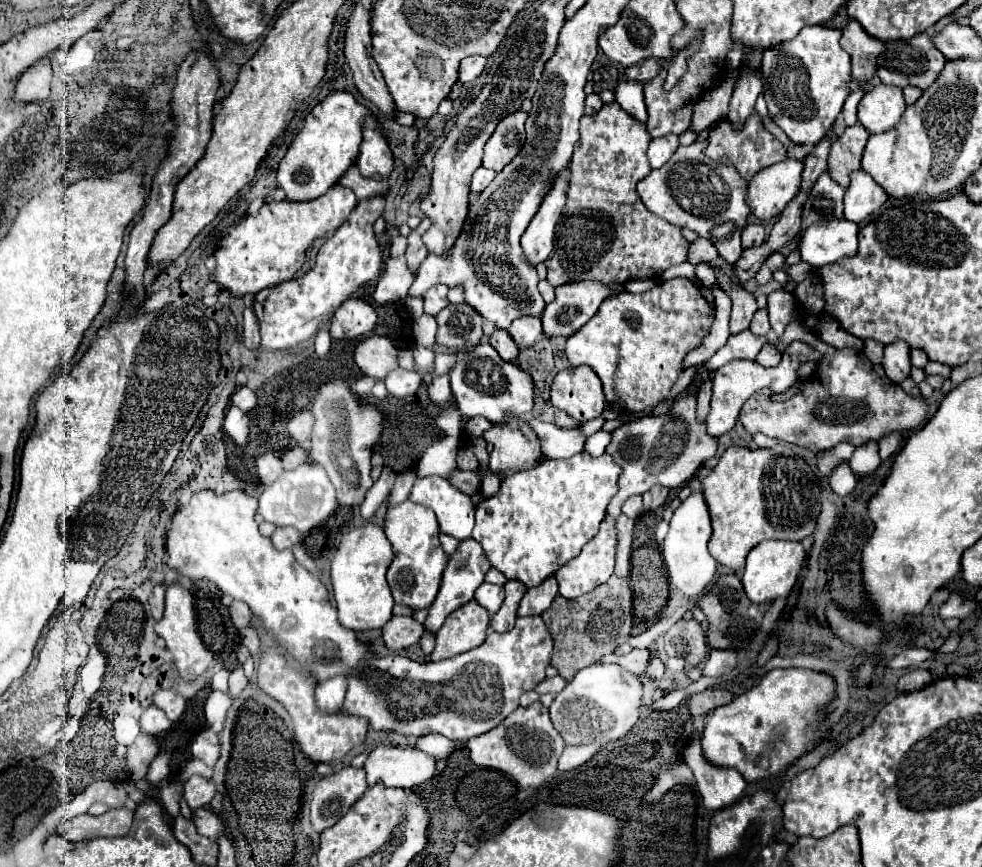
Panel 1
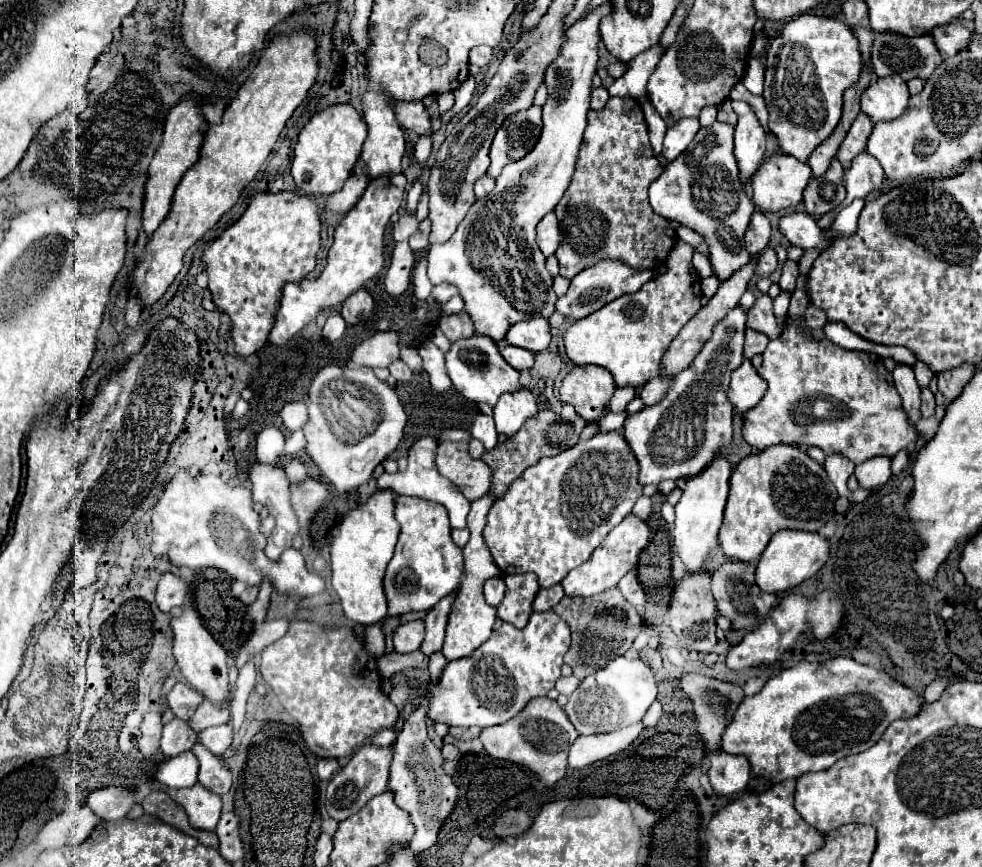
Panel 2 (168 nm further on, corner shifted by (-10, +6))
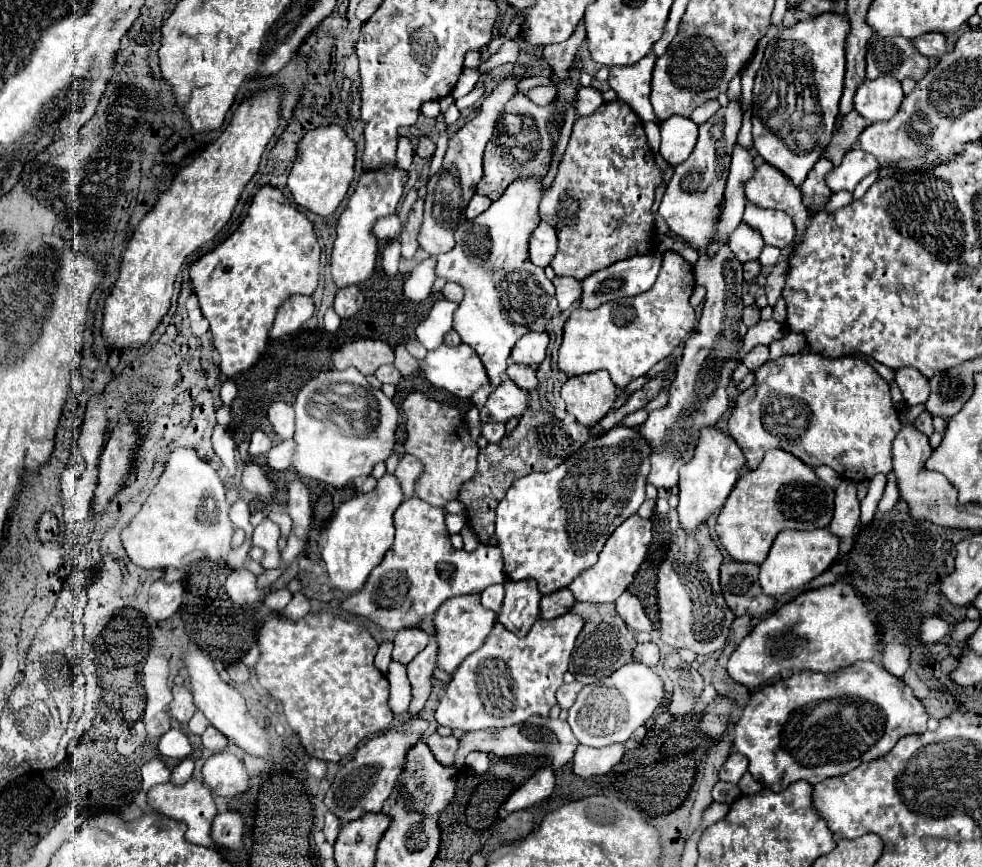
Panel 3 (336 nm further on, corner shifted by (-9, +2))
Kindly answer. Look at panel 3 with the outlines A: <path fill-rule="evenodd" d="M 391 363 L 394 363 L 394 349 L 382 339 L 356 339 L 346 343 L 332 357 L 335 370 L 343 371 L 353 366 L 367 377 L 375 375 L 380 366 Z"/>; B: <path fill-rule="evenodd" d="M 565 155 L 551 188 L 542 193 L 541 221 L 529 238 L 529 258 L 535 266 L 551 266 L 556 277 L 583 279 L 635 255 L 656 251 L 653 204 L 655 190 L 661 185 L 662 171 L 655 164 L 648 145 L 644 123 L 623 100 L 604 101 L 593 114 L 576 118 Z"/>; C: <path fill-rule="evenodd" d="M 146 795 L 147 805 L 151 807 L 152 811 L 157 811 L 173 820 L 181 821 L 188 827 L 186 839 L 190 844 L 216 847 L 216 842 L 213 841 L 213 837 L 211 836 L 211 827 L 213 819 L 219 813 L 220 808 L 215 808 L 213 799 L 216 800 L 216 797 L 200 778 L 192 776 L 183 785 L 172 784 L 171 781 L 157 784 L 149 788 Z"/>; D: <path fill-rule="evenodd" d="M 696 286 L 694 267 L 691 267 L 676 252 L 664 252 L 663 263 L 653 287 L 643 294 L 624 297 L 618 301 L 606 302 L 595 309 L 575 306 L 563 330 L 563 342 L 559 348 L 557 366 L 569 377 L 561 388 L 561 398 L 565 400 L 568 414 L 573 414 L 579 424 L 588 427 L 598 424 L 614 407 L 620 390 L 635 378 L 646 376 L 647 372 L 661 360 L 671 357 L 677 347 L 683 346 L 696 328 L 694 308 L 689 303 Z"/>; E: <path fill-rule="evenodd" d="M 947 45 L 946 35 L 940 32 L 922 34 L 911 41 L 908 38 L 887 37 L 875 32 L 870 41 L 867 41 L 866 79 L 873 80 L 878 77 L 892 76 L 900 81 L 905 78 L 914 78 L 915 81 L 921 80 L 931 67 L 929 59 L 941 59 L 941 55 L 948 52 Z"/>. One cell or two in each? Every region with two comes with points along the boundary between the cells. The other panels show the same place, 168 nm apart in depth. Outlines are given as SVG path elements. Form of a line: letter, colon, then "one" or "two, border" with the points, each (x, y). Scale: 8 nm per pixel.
A: one
B: two, border (541, 221), (545, 221), (556, 233), (557, 248), (549, 262), (550, 264)
C: one
D: two, border (569, 377), (602, 369), (610, 375), (612, 381), (620, 389)
E: two, border (910, 41), (918, 51), (928, 59)

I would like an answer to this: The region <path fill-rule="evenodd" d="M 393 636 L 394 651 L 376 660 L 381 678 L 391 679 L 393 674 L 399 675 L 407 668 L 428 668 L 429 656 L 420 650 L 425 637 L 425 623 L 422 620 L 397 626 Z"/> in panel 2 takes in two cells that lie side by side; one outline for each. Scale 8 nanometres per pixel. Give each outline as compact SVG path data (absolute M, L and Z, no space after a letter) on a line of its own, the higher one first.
M412 620L394 630L393 645L395 652L410 653L419 650L425 637L425 623L422 620Z
M419 649L410 653L398 653L394 650L392 653L383 655L376 662L381 678L391 679L393 674L399 675L407 668L426 669L430 660L429 656L424 655Z

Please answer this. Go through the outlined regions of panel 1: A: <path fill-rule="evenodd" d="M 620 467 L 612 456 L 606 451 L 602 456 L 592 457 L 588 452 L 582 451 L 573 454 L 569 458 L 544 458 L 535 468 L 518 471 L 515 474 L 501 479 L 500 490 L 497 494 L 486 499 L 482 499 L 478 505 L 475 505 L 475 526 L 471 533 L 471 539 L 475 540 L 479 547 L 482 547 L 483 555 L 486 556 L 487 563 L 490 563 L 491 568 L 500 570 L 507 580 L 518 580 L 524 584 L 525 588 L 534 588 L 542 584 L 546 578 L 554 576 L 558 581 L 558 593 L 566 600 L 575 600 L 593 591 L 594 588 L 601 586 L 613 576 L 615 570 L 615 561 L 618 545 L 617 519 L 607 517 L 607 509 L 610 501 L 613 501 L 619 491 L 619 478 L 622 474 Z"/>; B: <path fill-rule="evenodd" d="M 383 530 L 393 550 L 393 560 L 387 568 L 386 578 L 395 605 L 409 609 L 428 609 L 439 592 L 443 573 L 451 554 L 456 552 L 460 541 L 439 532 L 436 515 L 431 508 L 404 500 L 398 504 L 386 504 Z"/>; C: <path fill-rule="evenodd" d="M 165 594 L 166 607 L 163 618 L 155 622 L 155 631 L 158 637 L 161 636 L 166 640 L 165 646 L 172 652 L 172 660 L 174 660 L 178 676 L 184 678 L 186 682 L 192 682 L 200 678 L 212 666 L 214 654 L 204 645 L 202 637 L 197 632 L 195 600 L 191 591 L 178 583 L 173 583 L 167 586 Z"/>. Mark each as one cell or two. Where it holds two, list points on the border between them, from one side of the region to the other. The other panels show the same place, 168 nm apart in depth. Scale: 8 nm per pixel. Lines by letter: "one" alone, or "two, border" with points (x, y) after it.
A: two, border (606, 516), (601, 521), (597, 533), (581, 548), (579, 554), (570, 559), (553, 575)
B: two, border (441, 533), (438, 536), (438, 541), (443, 551), (449, 556)
C: one

